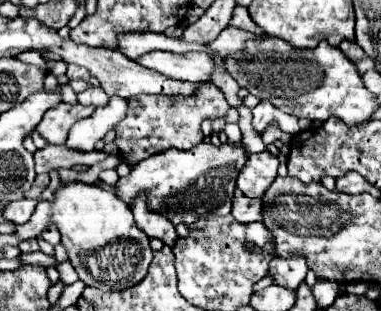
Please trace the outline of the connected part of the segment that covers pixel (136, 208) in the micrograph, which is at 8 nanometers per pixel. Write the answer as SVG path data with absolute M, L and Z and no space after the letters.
M139 192L133 200L131 200L131 210L135 216L135 224L149 236L149 238L159 238L163 240L167 246L173 246L175 240L179 238L175 232L175 226L171 220L167 220L165 216L161 216L161 212L155 212L147 206L147 192Z

